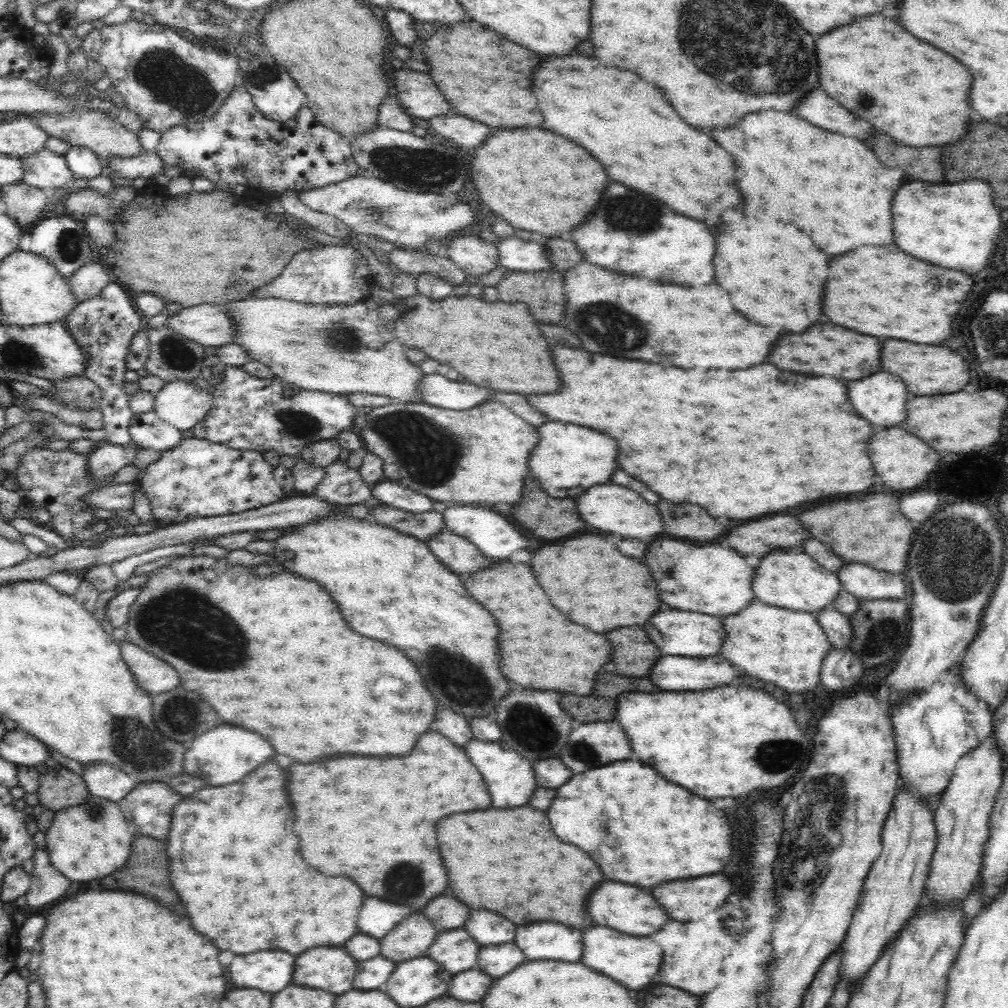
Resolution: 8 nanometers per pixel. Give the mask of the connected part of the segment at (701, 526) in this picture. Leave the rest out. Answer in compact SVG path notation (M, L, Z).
M658 500L656 510L662 518L664 532L678 536L678 538L696 538L696 540L710 540L714 536L724 536L724 526L714 524L714 520L694 504L674 504L668 500Z

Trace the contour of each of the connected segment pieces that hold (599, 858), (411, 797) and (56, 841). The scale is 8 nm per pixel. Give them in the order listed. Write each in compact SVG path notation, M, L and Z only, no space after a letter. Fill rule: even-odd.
M622 760L622 762L614 762L614 764L606 764L600 768L592 768L586 772L580 772L576 776L570 776L560 788L556 788L554 792L554 800L550 802L548 810L546 810L546 818L550 822L552 832L564 842L564 844L576 844L580 850L584 850L588 856L592 856L592 860L598 864L598 868L602 870L606 880L612 882L624 882L624 884L632 884L632 886L640 886L640 888L650 888L654 884L660 882L668 882L668 880L680 880L680 878L698 878L698 876L708 876L718 872L732 856L732 826L726 822L724 814L718 812L714 806L710 806L706 800L694 796L692 792L666 782L662 776L658 776L652 768L646 768L644 764L640 764L638 760Z
M436 731L422 732L418 736L414 748L408 752L408 756L402 756L402 758L380 760L374 756L338 756L338 758L316 762L316 764L292 764L286 768L286 792L288 792L288 800L292 804L292 810L294 810L292 830L294 830L294 834L300 836L300 856L304 858L304 862L308 866L316 868L318 872L322 872L326 876L346 876L352 882L356 882L366 896L376 896L390 904L410 907L413 911L420 910L428 900L442 894L446 888L444 866L442 866L442 860L440 860L440 854L436 848L436 838L434 838L436 820L440 816L448 816L454 812L468 812L468 810L480 810L480 808L490 806L486 786L484 786L480 774L476 772L476 768L466 758L463 747L454 744L449 738Z
M88 795L81 803L72 805L71 807L59 808L53 811L54 817L49 822L48 828L44 833L44 849L48 855L51 865L62 876L74 884L74 882L88 882L88 880L96 880L96 878L104 878L109 874L116 872L125 863L129 855L131 840L135 831L124 817L122 809L117 802L106 798Z

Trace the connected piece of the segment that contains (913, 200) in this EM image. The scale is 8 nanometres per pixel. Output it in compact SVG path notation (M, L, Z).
M966 180L958 184L902 184L890 202L892 240L916 260L974 274L980 270L994 250L1002 222L992 206L992 190L982 180Z

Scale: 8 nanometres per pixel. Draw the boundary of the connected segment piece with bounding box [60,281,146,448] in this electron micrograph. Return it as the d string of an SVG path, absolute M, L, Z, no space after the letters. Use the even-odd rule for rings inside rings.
M109 282L94 298L78 302L62 320L72 340L78 344L80 351L87 356L83 375L92 379L104 391L101 412L103 414L104 430L107 434L106 442L114 446L128 448L132 442L129 426L133 412L127 405L129 394L122 391L125 381L123 374L127 368L124 357L134 334L146 328L145 319L132 306L128 292L118 282Z

